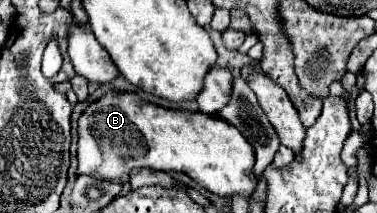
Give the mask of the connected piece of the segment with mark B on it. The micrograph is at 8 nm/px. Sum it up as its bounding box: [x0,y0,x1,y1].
[77,67,257,197]

